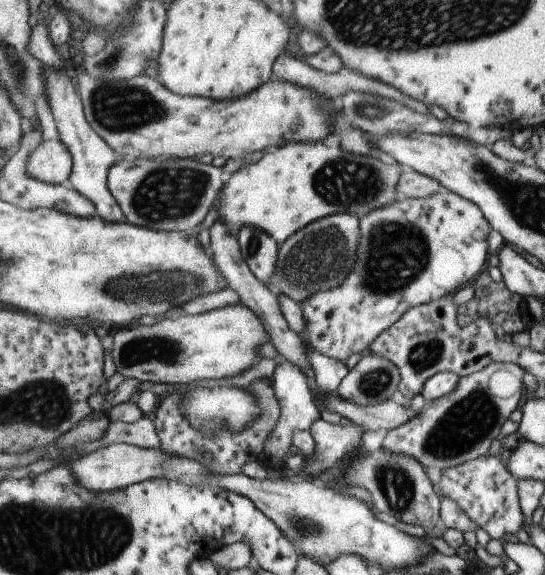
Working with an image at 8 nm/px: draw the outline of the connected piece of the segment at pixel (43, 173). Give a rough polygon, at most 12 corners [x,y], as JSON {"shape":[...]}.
{"shape":[[60,137],[41,141],[25,162],[28,176],[67,182],[71,151]]}

